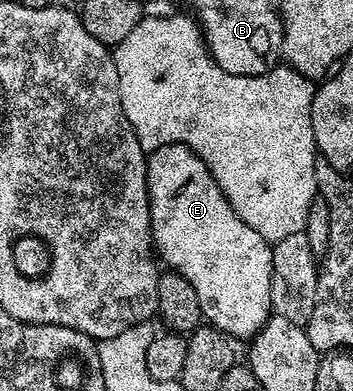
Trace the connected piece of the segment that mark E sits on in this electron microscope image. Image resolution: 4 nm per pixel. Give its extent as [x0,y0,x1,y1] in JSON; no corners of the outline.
[145,145,273,339]

